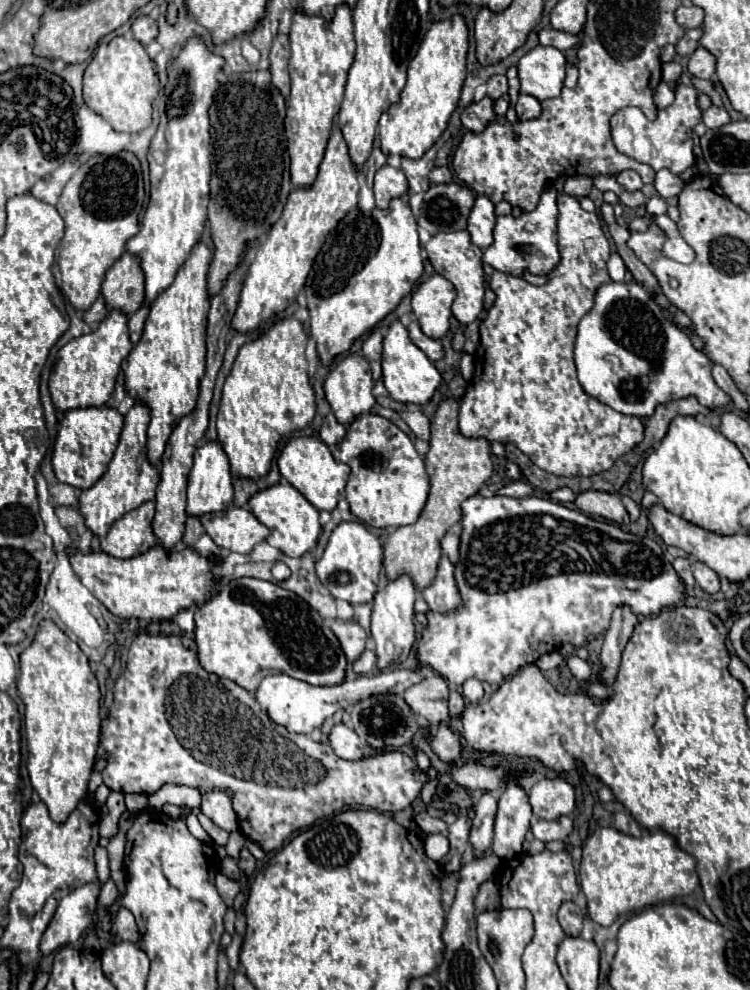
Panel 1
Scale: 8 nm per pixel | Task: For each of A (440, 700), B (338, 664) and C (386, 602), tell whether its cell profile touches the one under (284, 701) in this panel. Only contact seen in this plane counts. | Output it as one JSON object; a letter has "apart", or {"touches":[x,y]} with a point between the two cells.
{"A":{"touches":[412,685]},"B":{"touches":[297,679]},"C":{"touches":[383,669]}}

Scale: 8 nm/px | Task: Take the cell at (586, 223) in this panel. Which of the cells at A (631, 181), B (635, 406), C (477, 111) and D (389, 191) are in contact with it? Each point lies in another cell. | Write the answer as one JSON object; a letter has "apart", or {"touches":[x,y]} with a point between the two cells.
{"A":"apart","B":{"touches":[576,369]},"C":"apart","D":"apart"}

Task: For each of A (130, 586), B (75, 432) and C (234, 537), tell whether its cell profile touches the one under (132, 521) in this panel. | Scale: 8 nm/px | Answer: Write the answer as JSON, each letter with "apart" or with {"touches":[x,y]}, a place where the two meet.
{"A":{"touches":[126,557]},"B":"apart","C":"apart"}

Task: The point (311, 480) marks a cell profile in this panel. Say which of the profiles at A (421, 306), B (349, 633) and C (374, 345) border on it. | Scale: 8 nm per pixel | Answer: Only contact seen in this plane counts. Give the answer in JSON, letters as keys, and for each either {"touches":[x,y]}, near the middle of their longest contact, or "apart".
{"A":"apart","B":"apart","C":"apart"}

